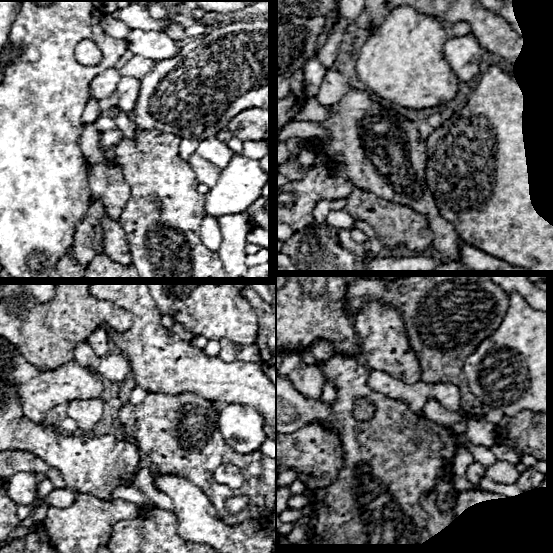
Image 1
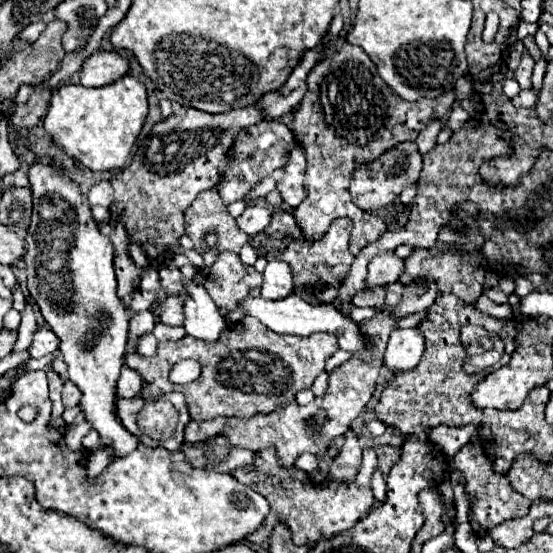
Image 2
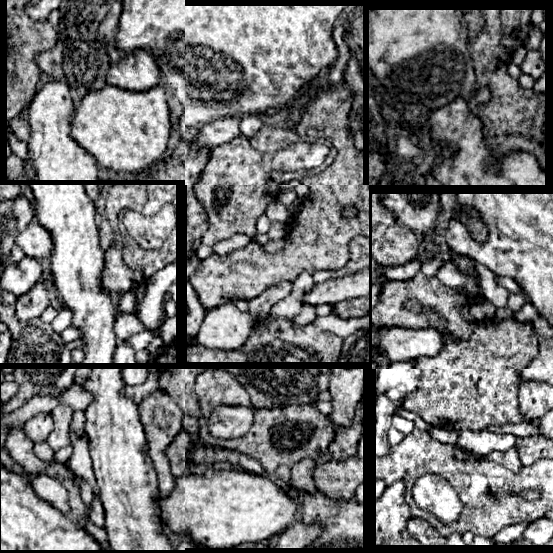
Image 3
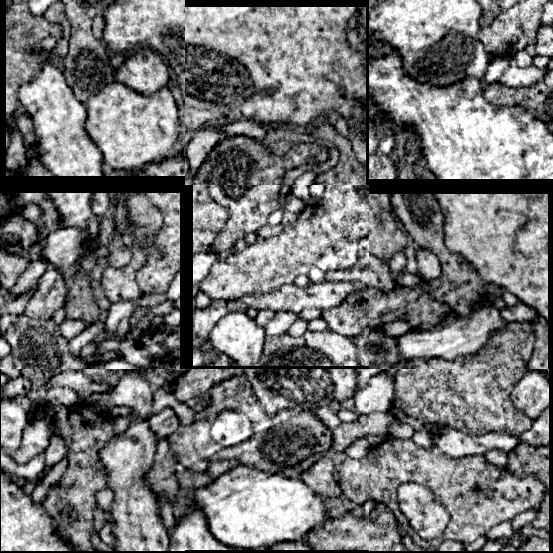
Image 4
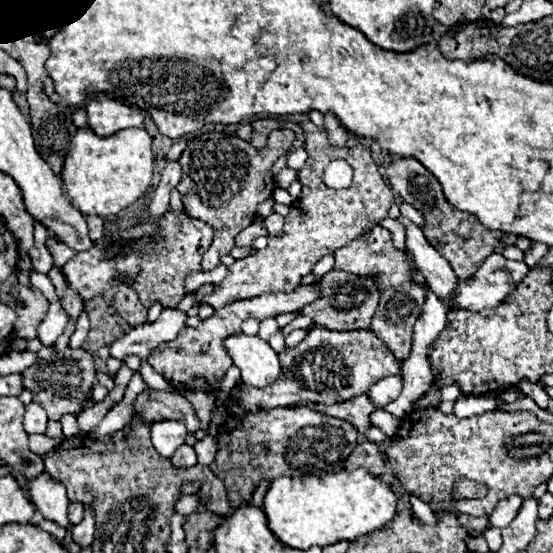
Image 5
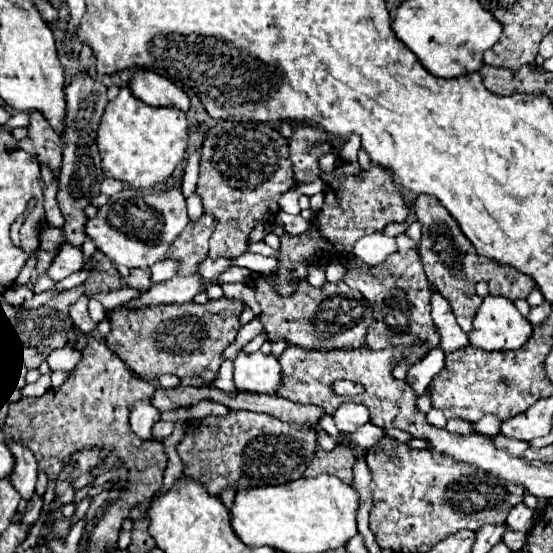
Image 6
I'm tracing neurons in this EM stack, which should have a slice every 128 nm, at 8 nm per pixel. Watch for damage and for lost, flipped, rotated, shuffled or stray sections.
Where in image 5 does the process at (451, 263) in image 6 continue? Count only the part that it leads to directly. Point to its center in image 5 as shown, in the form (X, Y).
(459, 236)

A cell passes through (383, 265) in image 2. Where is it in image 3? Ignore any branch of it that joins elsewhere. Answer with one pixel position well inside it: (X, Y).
(333, 292)

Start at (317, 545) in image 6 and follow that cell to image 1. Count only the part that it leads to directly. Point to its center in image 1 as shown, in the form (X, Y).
(20, 160)

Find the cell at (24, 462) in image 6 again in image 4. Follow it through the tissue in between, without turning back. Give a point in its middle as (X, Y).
(5, 421)

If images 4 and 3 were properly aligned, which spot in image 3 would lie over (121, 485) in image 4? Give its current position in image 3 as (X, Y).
(120, 483)

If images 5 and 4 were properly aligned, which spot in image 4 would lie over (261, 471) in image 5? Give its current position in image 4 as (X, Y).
(223, 461)

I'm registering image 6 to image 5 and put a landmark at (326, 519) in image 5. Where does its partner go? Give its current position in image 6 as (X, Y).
(276, 524)

